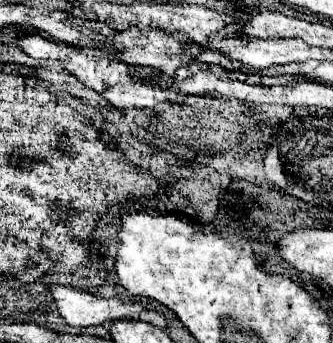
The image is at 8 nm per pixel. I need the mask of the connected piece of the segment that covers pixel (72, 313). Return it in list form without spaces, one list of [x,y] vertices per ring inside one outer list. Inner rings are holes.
[[[52,285],[50,297],[60,313],[60,317],[72,327],[90,327],[112,323],[116,319],[128,319],[144,311],[138,303],[122,303],[118,299],[104,299],[96,297],[86,291],[78,291],[64,285]]]

